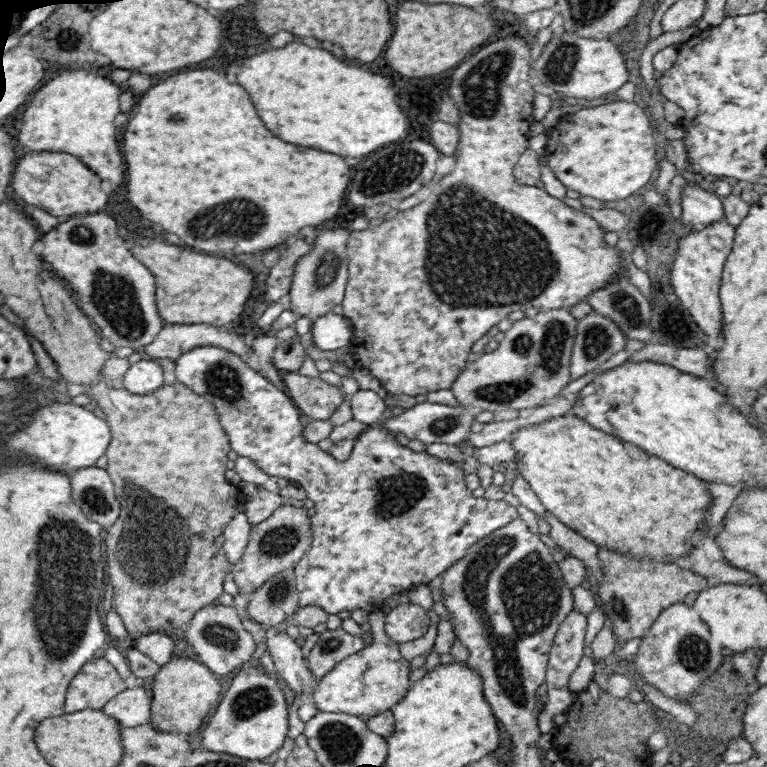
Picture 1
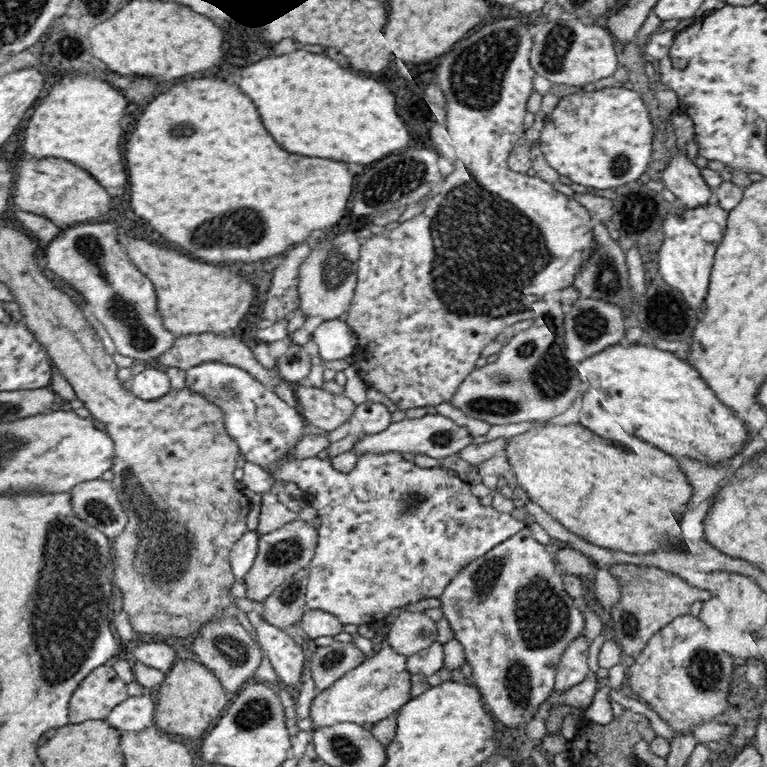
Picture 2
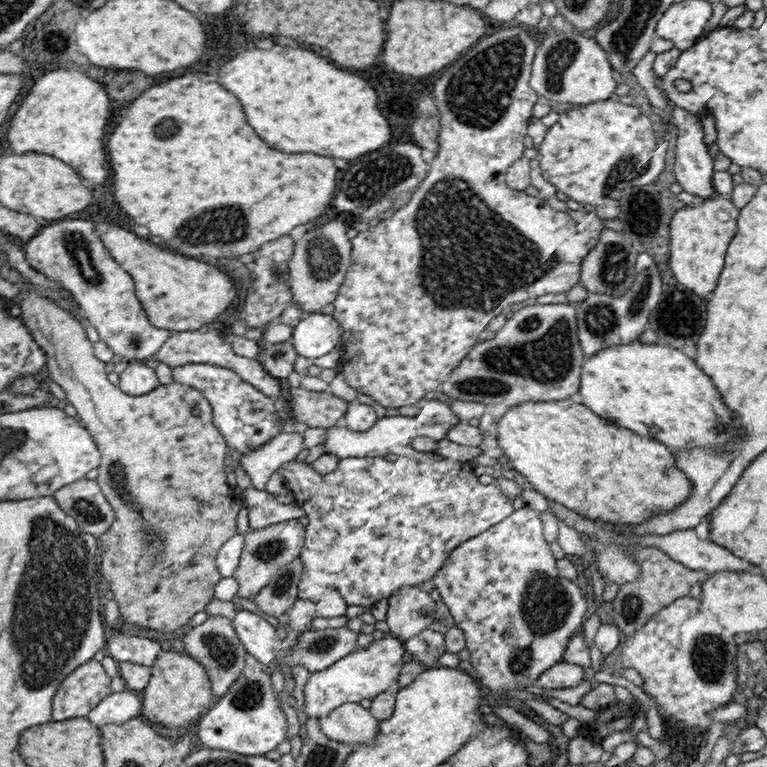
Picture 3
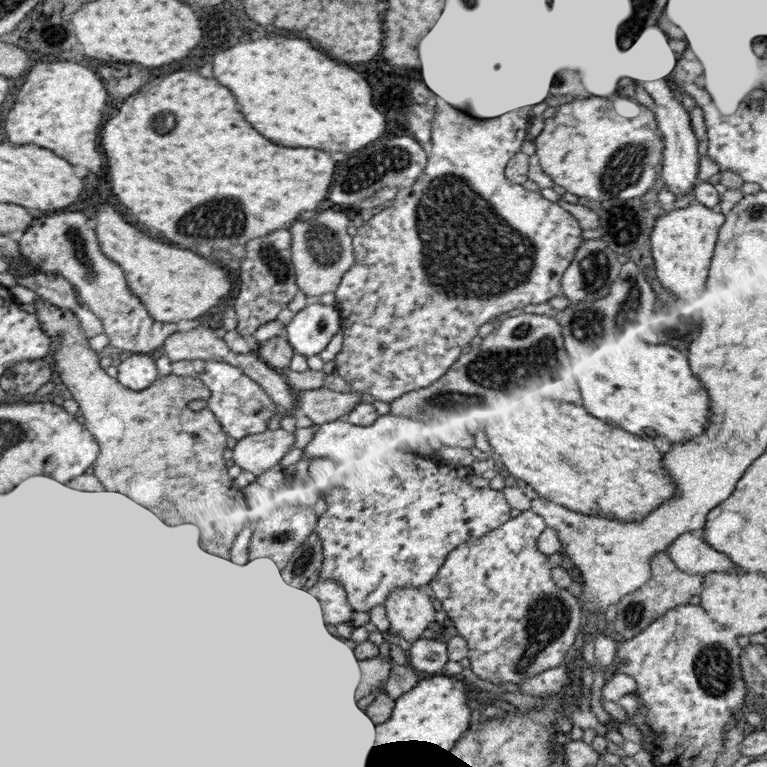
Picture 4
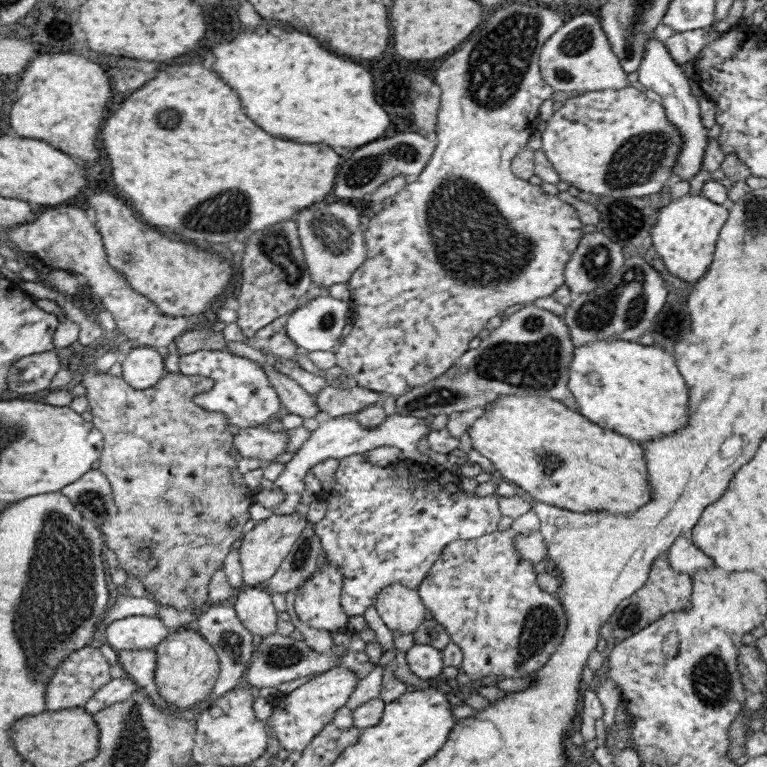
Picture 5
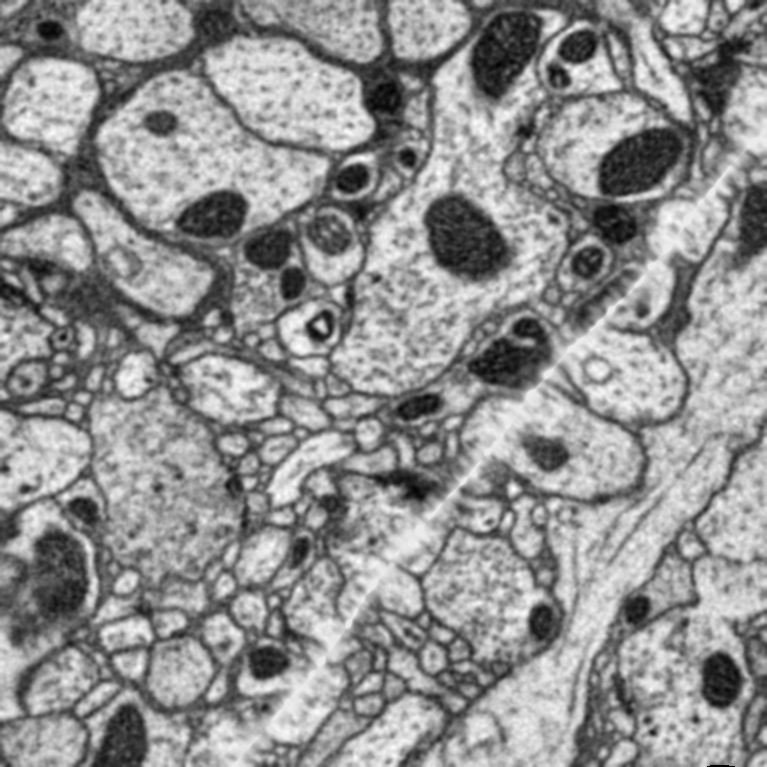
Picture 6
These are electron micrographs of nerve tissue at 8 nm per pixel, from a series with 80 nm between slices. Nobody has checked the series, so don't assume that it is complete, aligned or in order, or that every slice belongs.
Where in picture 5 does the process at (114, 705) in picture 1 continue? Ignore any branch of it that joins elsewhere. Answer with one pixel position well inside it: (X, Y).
(117, 691)

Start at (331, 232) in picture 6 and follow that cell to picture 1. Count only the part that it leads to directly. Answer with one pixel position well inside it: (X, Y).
(319, 281)

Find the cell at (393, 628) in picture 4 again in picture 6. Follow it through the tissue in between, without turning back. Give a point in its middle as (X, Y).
(397, 591)

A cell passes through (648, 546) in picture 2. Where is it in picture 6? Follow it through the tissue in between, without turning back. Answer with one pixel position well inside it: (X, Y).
(545, 437)

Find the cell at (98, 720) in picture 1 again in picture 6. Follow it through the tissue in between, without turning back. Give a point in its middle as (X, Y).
(43, 747)

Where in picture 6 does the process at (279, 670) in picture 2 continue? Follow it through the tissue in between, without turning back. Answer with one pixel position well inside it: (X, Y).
(248, 608)

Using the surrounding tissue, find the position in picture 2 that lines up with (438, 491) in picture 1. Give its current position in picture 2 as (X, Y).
(445, 502)

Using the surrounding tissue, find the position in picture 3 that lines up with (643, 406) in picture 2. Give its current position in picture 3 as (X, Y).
(657, 408)

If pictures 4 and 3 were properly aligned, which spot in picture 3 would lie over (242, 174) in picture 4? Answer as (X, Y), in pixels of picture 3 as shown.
(242, 179)

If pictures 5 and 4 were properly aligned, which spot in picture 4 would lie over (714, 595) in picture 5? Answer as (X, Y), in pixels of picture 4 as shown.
(721, 591)

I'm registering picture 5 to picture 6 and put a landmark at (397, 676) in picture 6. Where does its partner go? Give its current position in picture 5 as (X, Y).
(392, 682)

